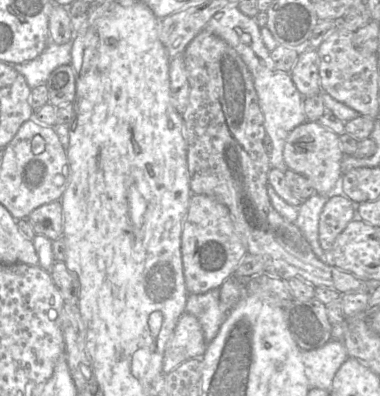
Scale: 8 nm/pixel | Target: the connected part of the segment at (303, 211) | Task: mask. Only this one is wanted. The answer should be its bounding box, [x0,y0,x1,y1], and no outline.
[295,193,329,263]

